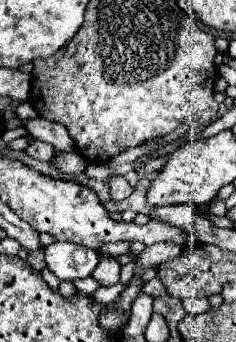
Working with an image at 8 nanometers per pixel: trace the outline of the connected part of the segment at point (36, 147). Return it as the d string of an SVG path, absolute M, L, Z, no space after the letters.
M30 139L30 145L26 147L26 155L30 155L32 159L38 159L38 161L50 161L54 155L54 147L50 143Z

